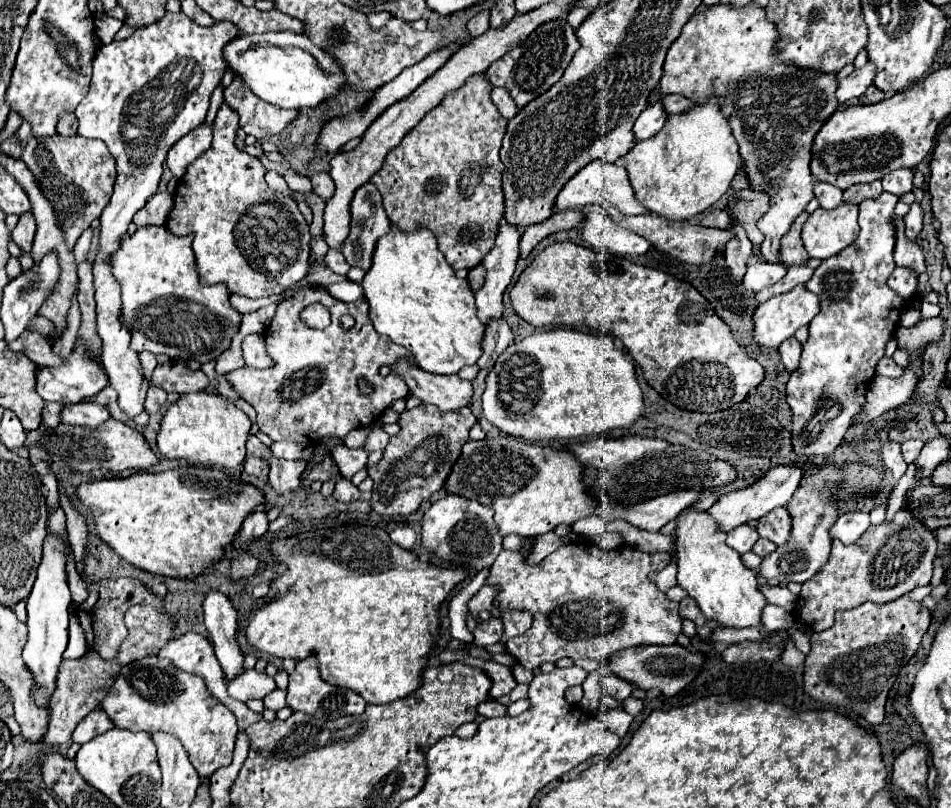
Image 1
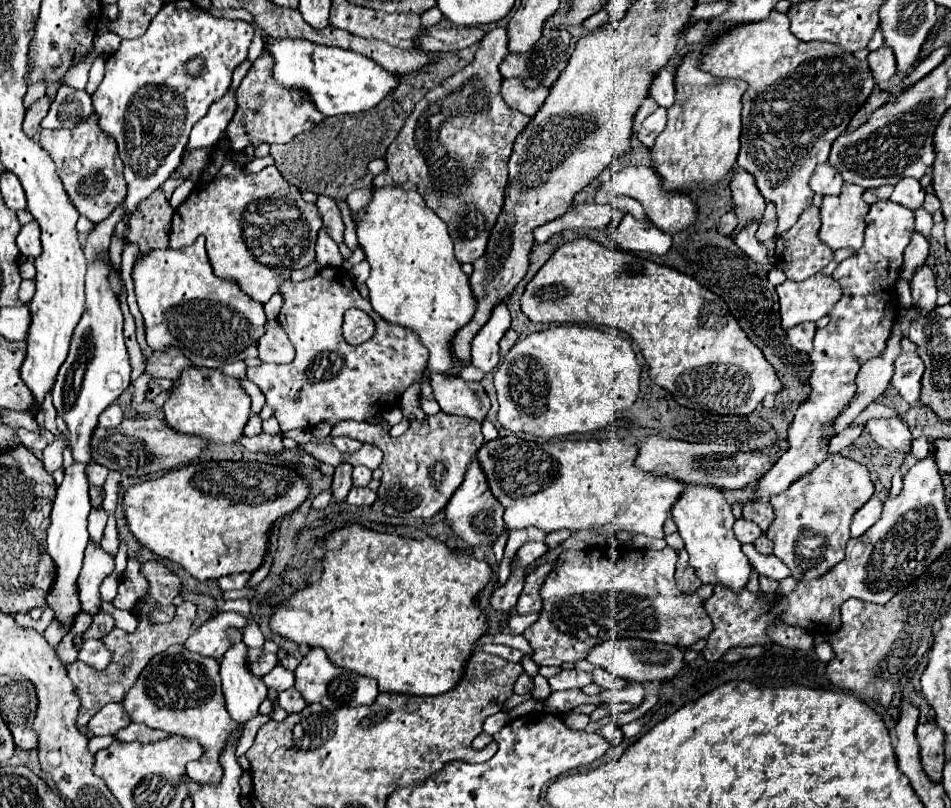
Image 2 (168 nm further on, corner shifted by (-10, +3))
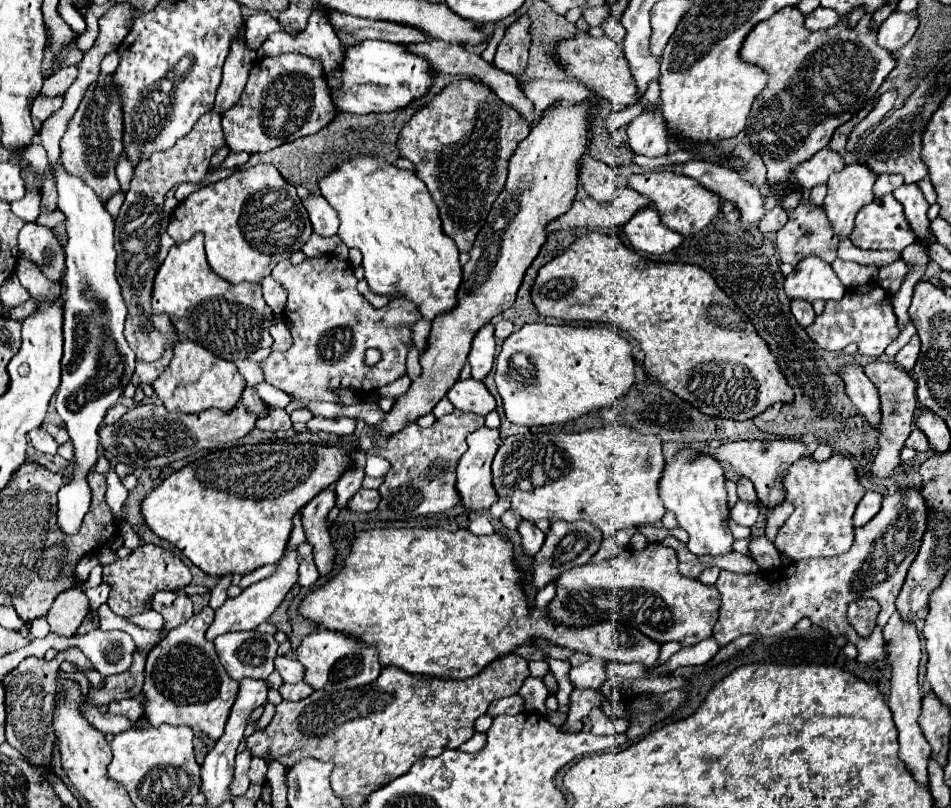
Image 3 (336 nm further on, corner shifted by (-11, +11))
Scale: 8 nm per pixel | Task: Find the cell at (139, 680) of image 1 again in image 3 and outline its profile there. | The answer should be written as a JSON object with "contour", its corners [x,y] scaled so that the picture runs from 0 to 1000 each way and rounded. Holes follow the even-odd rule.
{"contour":[[[215,751],[193,774],[177,786],[156,808],[151,828],[151,885],[160,900],[170,895],[200,897],[212,902],[223,915],[231,915],[242,875],[250,858],[250,843],[242,840],[231,823],[225,798],[215,791],[215,781],[225,766],[225,754]]]}

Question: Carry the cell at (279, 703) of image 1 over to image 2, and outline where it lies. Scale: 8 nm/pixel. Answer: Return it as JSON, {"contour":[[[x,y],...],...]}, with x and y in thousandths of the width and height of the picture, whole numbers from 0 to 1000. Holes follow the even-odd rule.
{"contour":[[[312,853],[293,855],[291,868],[293,868],[293,873],[295,873],[302,882],[314,882],[314,880],[319,880],[319,875],[323,873],[323,870],[321,870],[321,865],[314,860],[314,855],[312,855]]]}

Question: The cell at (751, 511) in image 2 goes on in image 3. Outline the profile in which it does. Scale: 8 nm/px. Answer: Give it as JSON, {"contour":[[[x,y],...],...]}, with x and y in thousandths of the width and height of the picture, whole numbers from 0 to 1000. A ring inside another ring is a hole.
{"contour":[[[782,590],[776,593],[776,613],[778,613],[780,620],[797,623],[797,613],[795,613],[795,608],[793,608],[793,600],[791,600],[787,593],[782,593]]]}

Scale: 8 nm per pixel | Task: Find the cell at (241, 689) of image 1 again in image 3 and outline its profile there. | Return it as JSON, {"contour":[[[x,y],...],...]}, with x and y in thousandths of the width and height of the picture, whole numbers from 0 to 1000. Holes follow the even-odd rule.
{"contour":[[[290,813],[290,830],[297,835],[299,845],[313,845],[320,838],[320,825],[309,813]]]}

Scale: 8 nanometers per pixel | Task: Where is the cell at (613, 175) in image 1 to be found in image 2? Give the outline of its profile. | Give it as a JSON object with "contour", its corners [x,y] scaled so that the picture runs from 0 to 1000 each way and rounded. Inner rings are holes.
{"contour":[[[657,207],[640,226],[630,226],[630,234],[632,231],[638,234],[638,236],[645,236],[649,241],[661,241],[661,244],[670,246],[676,254],[676,259],[680,264],[680,271],[691,283],[695,283],[697,288],[706,288],[706,291],[716,288],[722,281],[727,281],[731,276],[731,271],[733,271],[733,254],[725,244],[725,239],[722,236],[708,236],[708,239],[703,239],[701,234],[697,234],[695,219],[685,207]]]}

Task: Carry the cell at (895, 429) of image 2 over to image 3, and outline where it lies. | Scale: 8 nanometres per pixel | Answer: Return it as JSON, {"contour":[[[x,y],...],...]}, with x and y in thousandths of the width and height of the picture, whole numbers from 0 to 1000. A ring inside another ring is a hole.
{"contour":[[[890,452],[885,459],[885,469],[890,474],[890,486],[896,494],[896,499],[919,528],[923,528],[927,521],[927,511],[923,481],[919,479],[919,474],[909,464],[904,452]]]}

